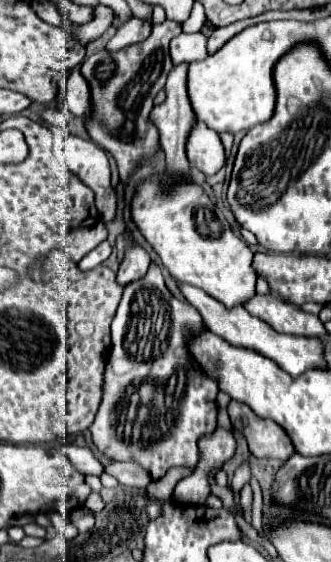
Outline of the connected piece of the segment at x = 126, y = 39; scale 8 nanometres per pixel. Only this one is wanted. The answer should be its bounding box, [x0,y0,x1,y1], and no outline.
[107,16,151,50]

